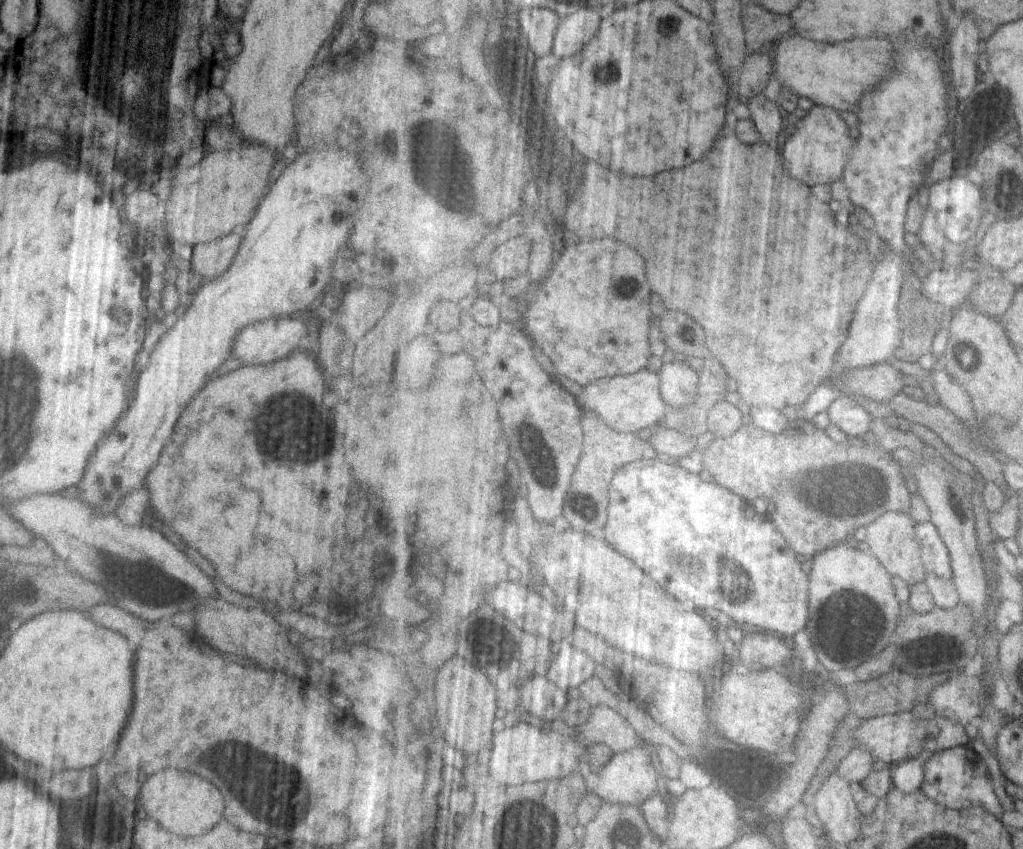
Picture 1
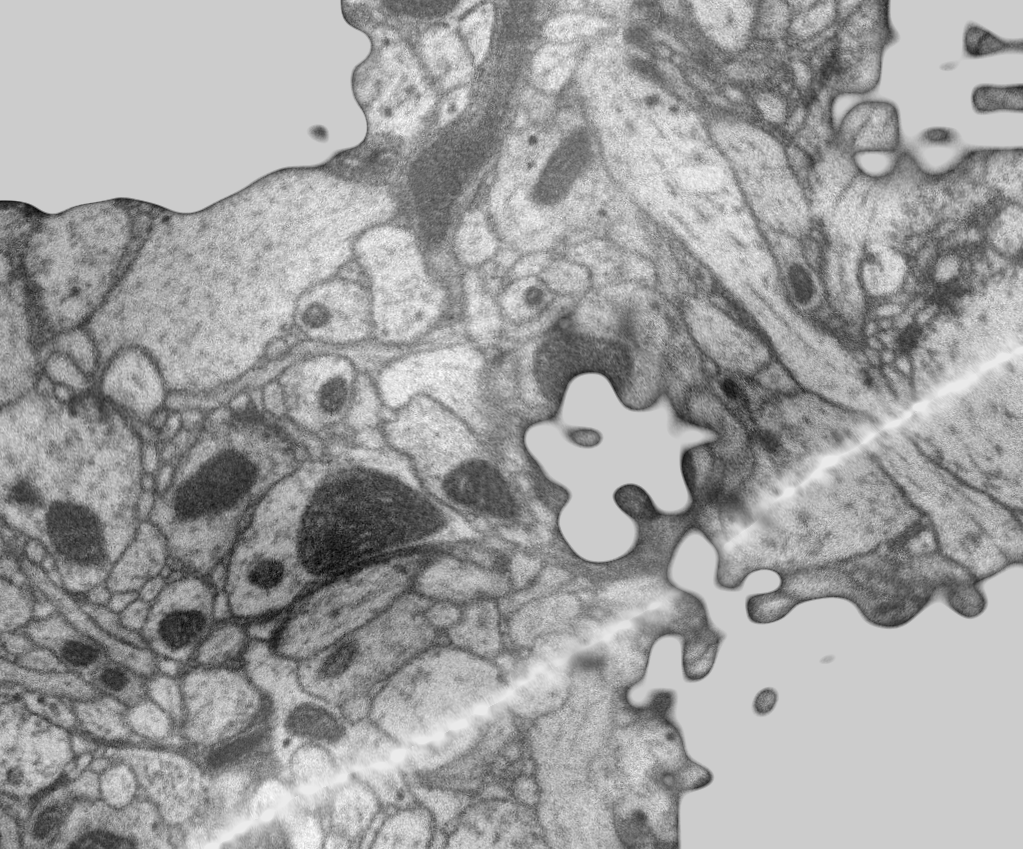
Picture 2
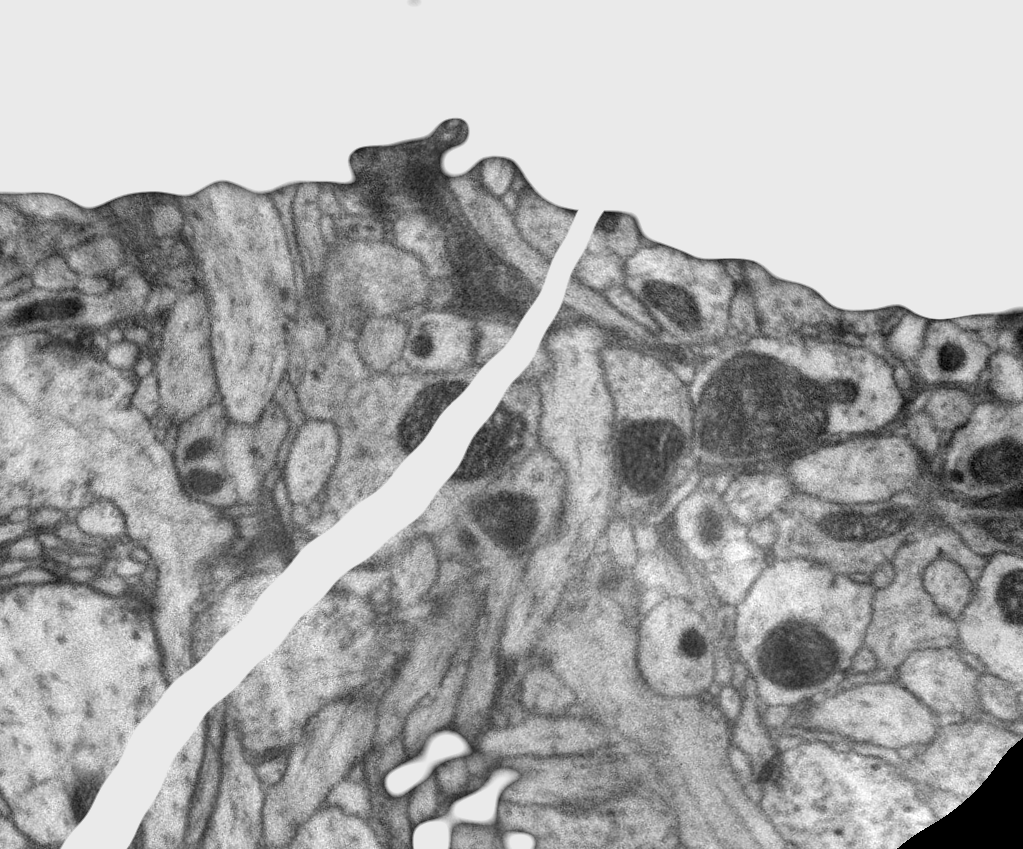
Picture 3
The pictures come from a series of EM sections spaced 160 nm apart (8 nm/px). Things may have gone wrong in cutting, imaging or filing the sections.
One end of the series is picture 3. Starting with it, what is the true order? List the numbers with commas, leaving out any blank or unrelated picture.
3, 2, 1

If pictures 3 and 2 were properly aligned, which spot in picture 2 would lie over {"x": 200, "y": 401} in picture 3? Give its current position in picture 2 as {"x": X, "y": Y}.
{"x": 754, "y": 205}

